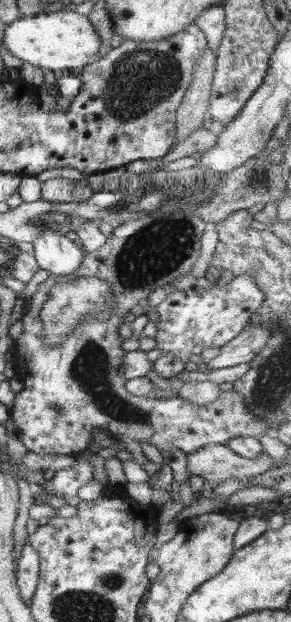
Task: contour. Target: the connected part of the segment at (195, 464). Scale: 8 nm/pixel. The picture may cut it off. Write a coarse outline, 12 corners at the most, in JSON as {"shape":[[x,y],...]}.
{"shape":[[220,444],[188,453],[190,476],[213,489],[230,478],[249,484],[274,466]]}

